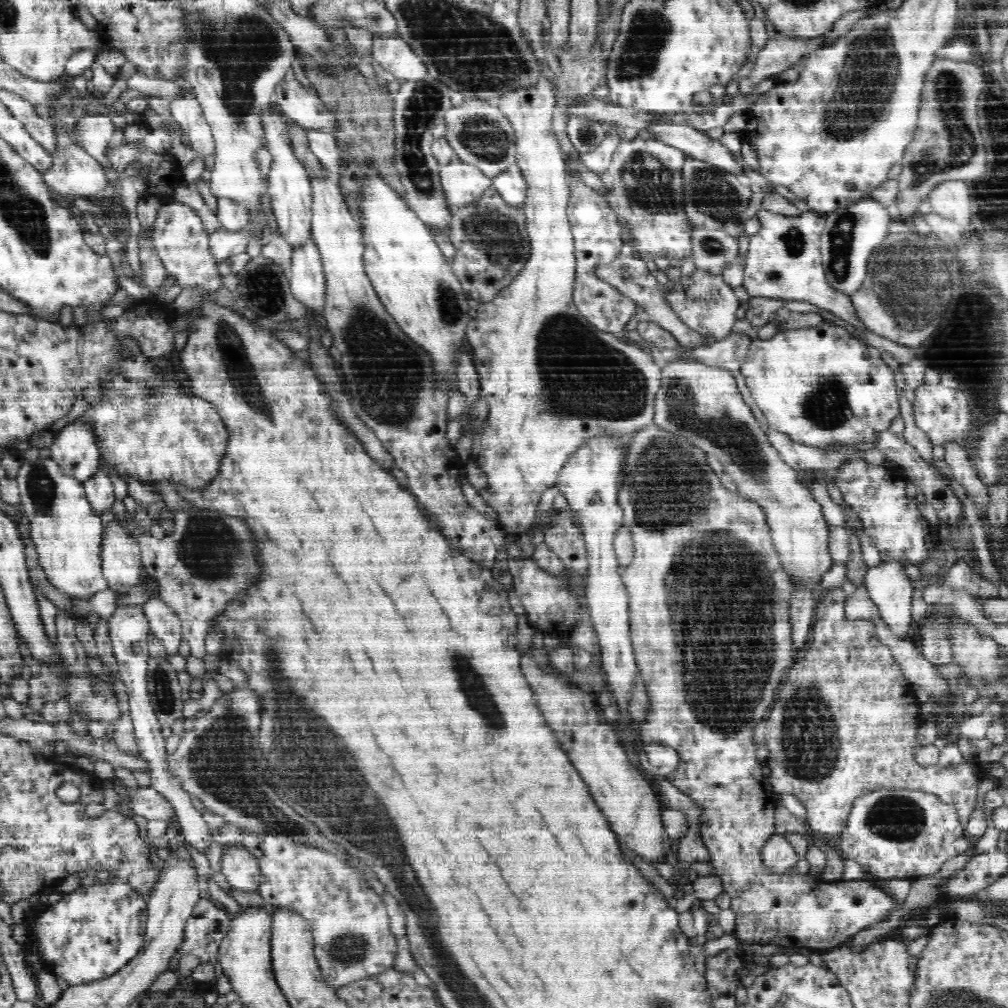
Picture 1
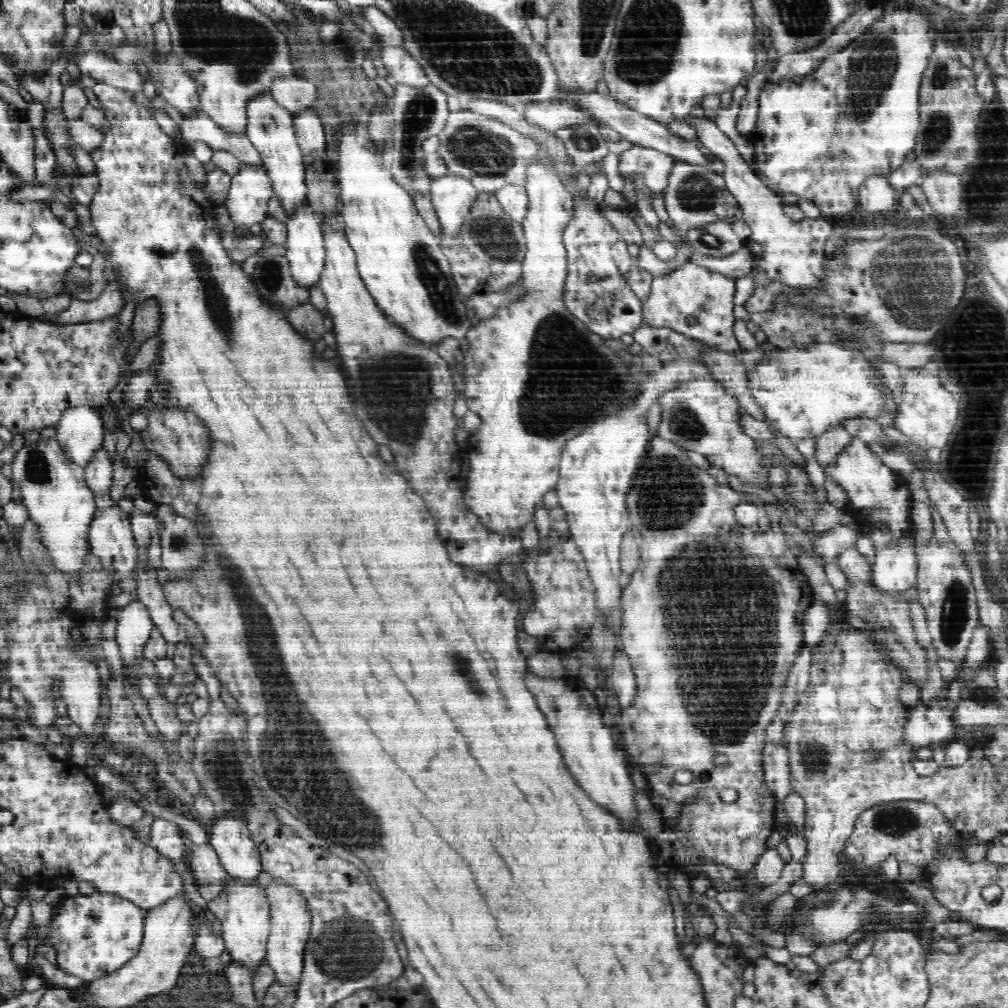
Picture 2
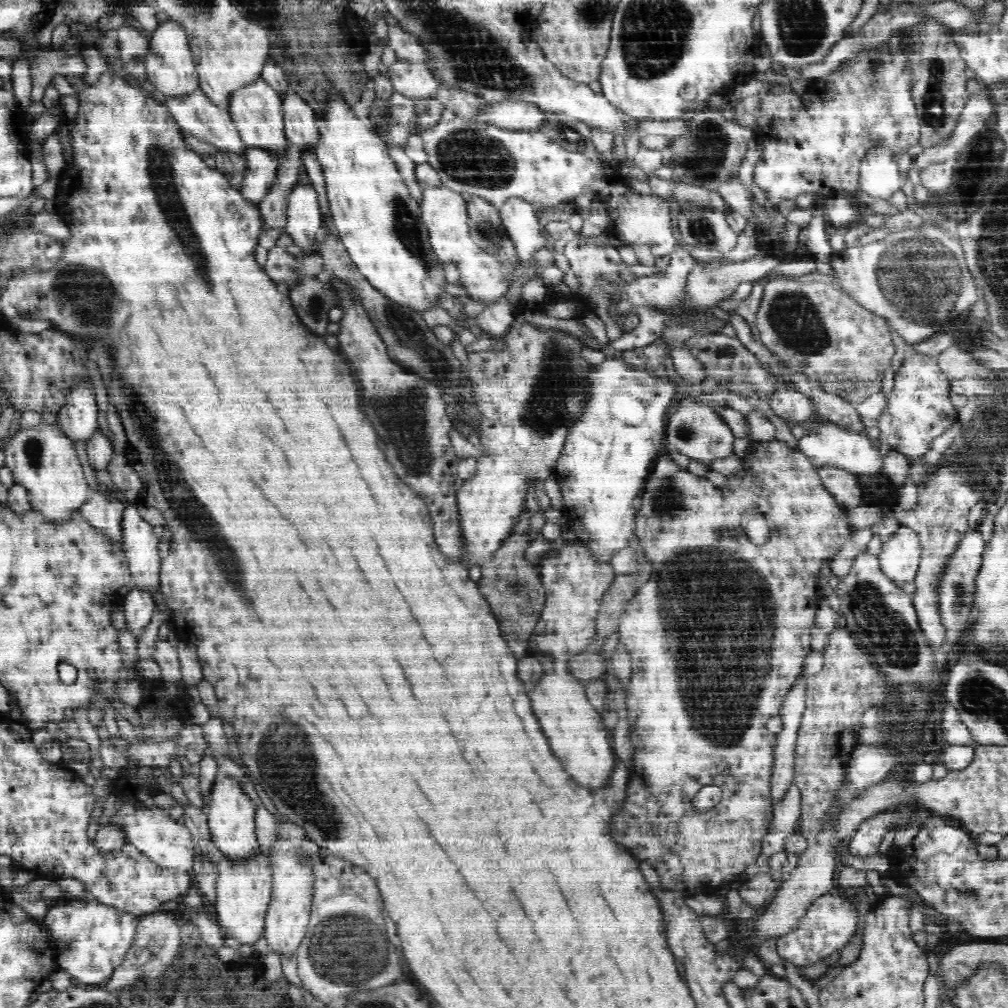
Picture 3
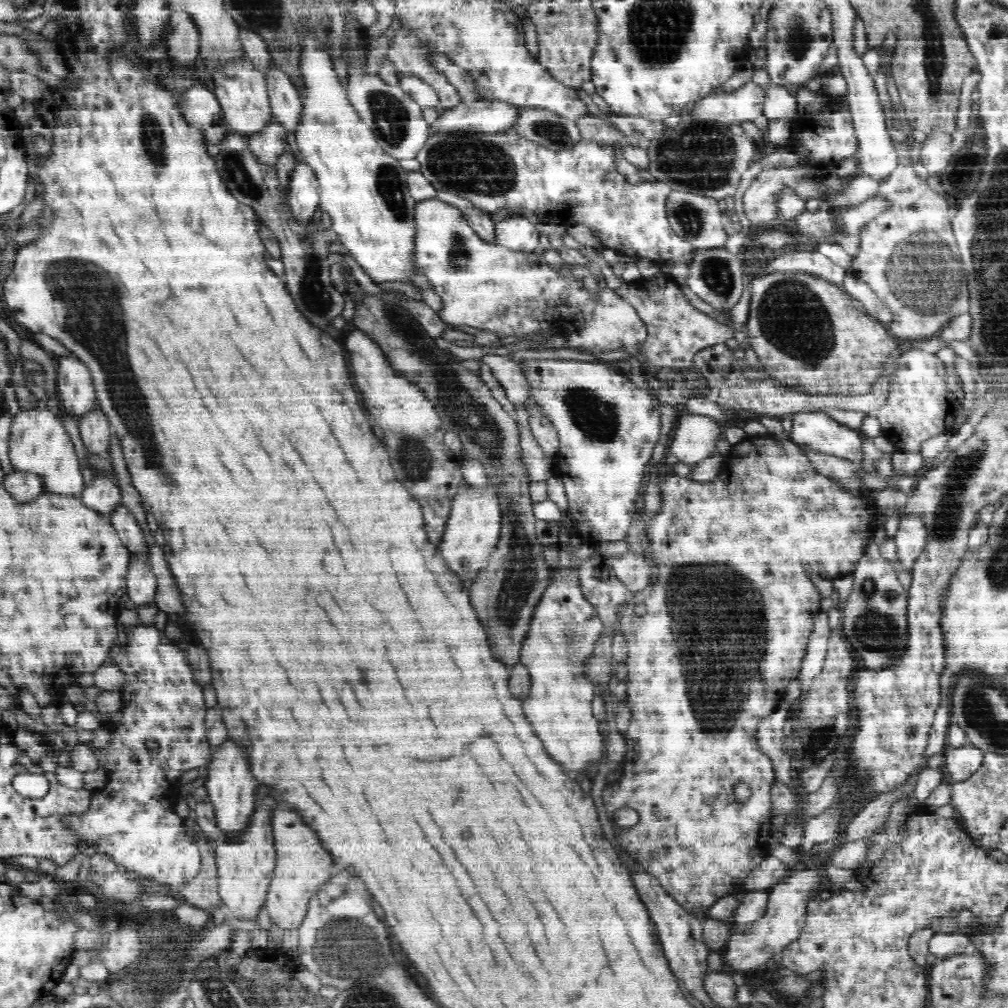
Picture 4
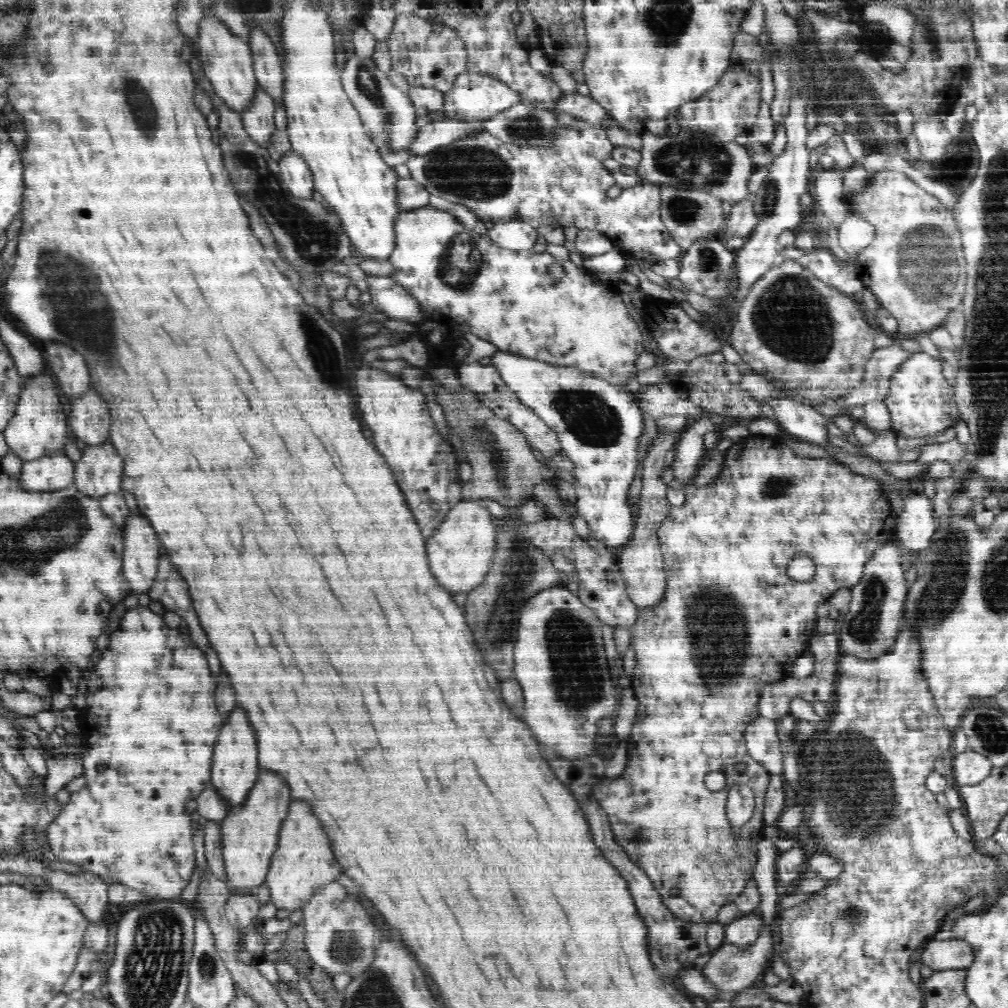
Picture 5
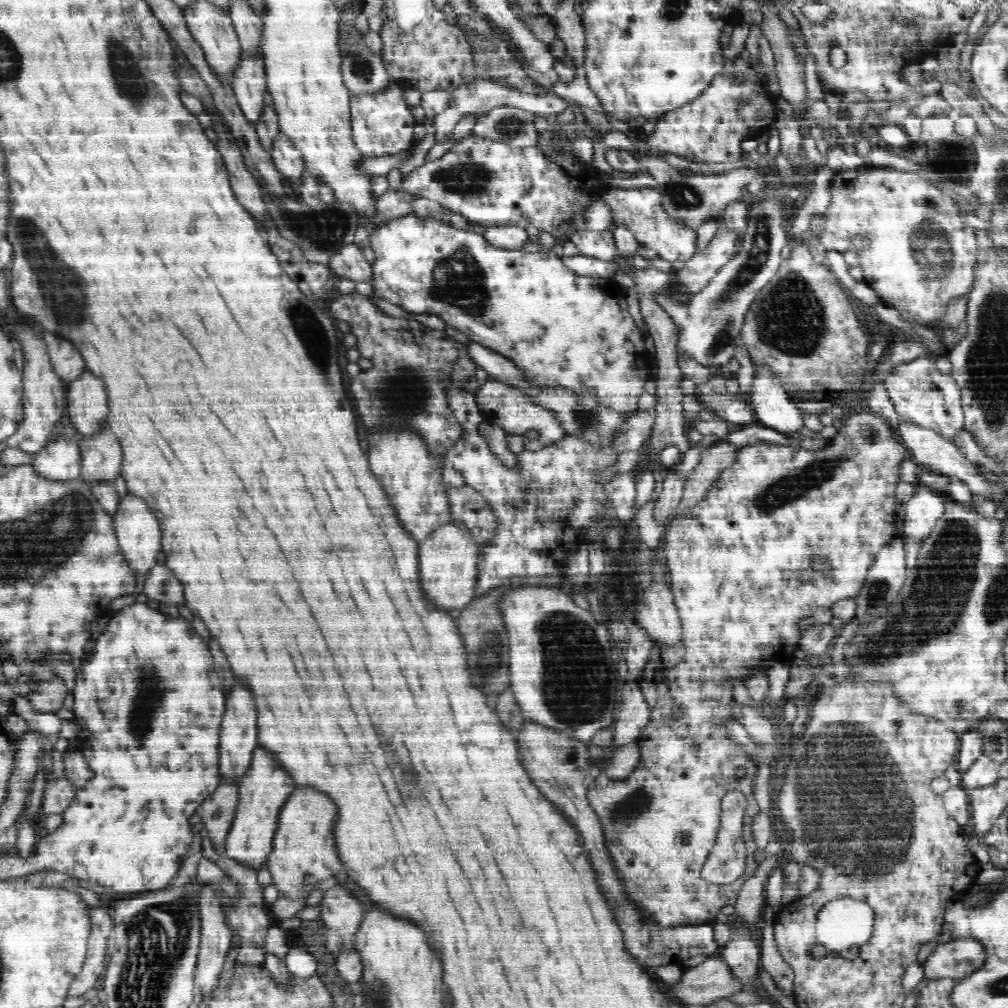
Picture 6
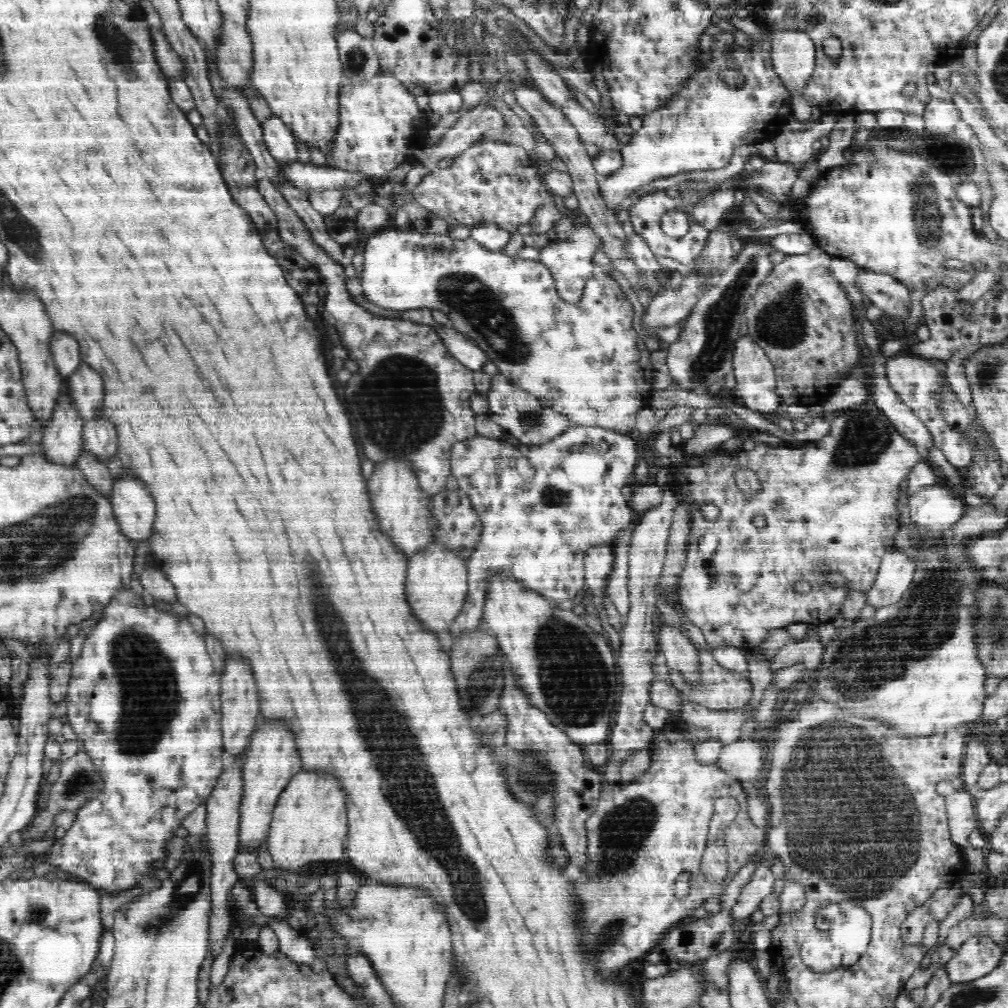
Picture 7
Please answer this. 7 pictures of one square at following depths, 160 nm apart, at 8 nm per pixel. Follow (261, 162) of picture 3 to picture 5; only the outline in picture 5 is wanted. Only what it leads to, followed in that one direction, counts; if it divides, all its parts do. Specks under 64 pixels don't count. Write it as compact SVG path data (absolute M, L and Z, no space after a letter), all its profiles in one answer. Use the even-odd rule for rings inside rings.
M260 85L257 86L257 98L246 112L242 112L242 119L246 132L260 148L269 145L271 134L276 130L274 125L274 101Z

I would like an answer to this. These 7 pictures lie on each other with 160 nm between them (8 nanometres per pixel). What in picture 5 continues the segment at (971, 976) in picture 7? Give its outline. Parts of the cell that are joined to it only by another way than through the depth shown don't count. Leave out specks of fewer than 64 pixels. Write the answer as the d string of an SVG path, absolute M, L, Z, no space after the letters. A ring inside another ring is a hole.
M965 940L929 941L921 952L921 964L932 970L948 970L956 967L968 967L974 962L974 949Z

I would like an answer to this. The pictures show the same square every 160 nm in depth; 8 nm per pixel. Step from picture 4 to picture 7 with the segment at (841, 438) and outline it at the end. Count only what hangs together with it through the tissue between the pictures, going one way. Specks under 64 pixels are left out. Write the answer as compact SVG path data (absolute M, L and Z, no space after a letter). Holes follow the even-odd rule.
M749 335L740 336L734 343L734 360L732 369L736 378L734 393L742 398L744 406L769 416L778 416L780 397L776 392L776 375L772 362Z

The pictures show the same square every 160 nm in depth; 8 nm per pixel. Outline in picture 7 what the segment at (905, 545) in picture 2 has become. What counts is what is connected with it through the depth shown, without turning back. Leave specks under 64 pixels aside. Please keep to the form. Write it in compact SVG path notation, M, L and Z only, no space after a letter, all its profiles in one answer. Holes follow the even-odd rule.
M948 486L920 488L908 501L912 529L923 539L933 537L954 526L962 518L965 505L963 498Z

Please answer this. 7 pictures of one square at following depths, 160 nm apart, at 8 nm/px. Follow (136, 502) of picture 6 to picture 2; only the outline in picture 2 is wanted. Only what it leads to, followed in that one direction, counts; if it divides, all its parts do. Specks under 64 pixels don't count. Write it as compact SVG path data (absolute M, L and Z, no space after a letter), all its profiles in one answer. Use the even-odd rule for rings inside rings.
M135 597L126 606L119 608L118 618L112 626L116 628L115 640L121 652L123 672L126 672L123 675L136 690L137 682L142 676L144 645L148 642L154 626L148 607Z

